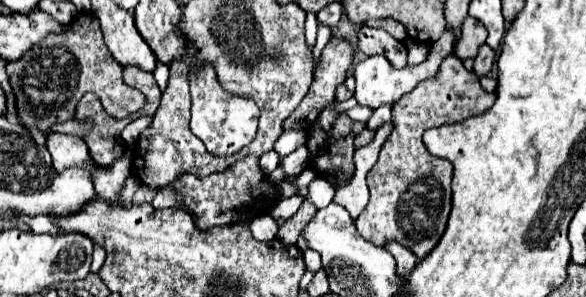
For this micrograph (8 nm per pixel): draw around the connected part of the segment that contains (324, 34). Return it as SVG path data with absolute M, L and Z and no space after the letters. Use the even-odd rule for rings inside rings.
M318 25L316 44L313 48L314 71L320 62L322 50L324 49L326 44L329 42L331 36L332 36L332 34L331 34L330 27L325 26L325 25Z

